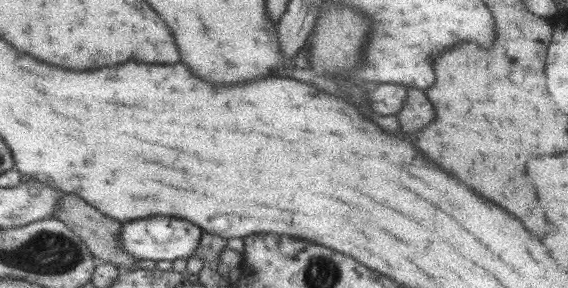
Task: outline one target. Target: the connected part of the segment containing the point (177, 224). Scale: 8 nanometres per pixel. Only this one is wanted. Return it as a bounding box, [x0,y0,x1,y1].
[119,216,202,260]

